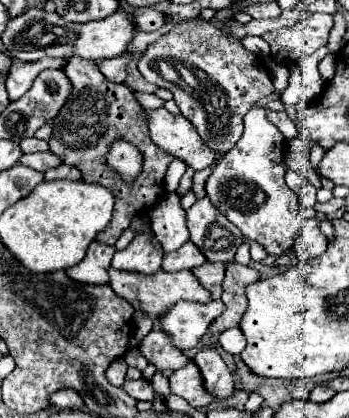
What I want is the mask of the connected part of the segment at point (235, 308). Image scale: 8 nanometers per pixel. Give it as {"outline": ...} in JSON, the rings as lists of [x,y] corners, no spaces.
{"outline":[[[231,262],[225,270],[225,280],[223,280],[223,294],[221,294],[221,302],[225,304],[225,310],[219,318],[213,320],[213,324],[209,326],[211,334],[221,334],[229,328],[235,328],[243,316],[243,312],[247,310],[247,298],[245,298],[245,286],[253,284],[259,280],[257,270]]]}

